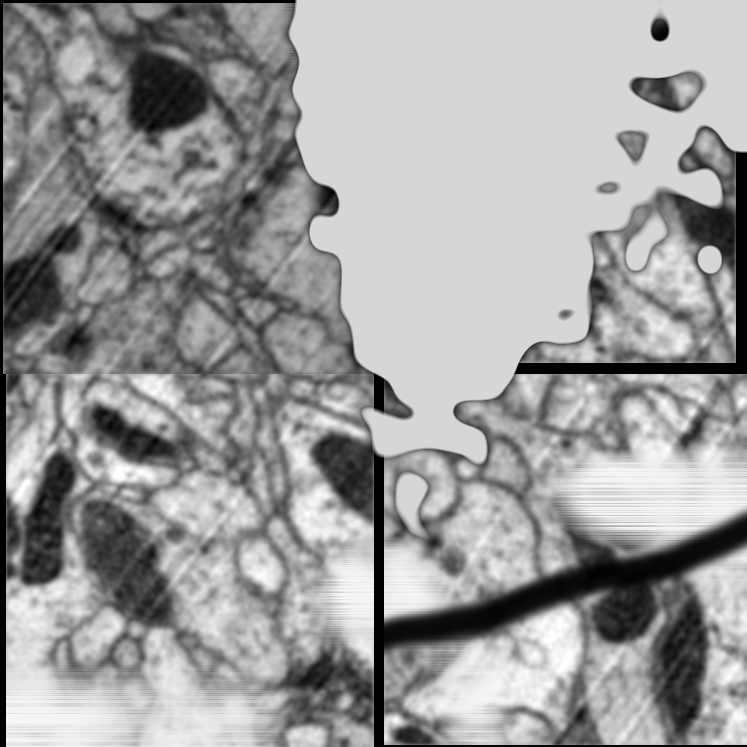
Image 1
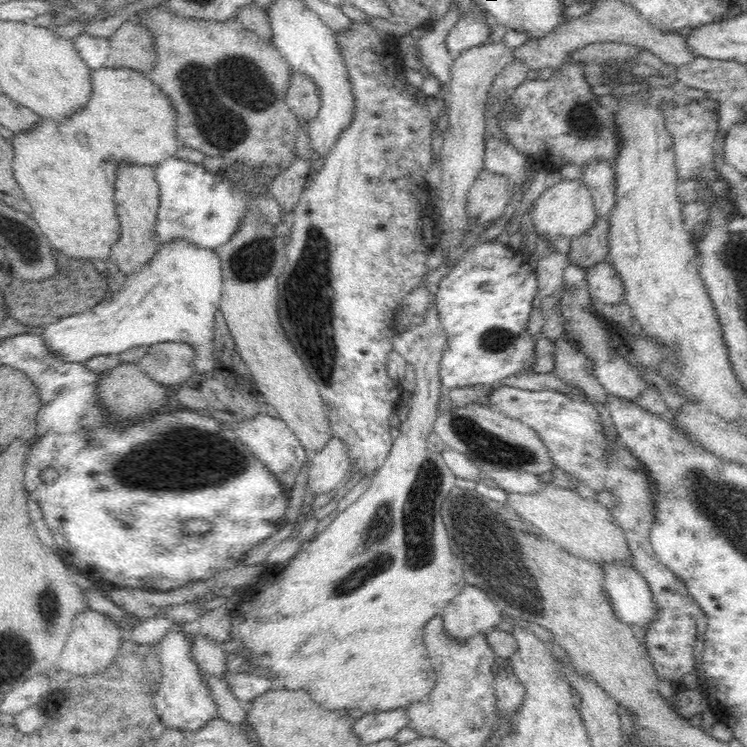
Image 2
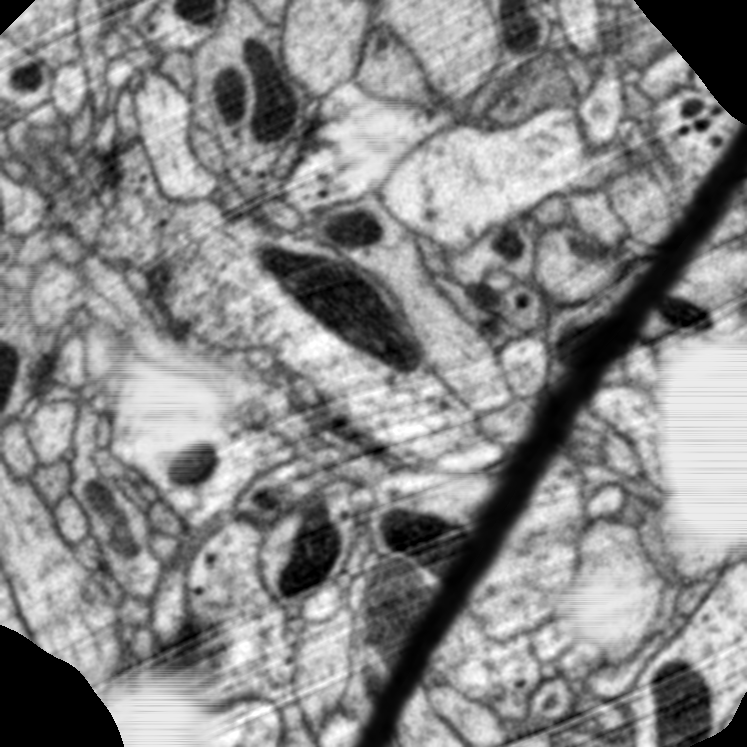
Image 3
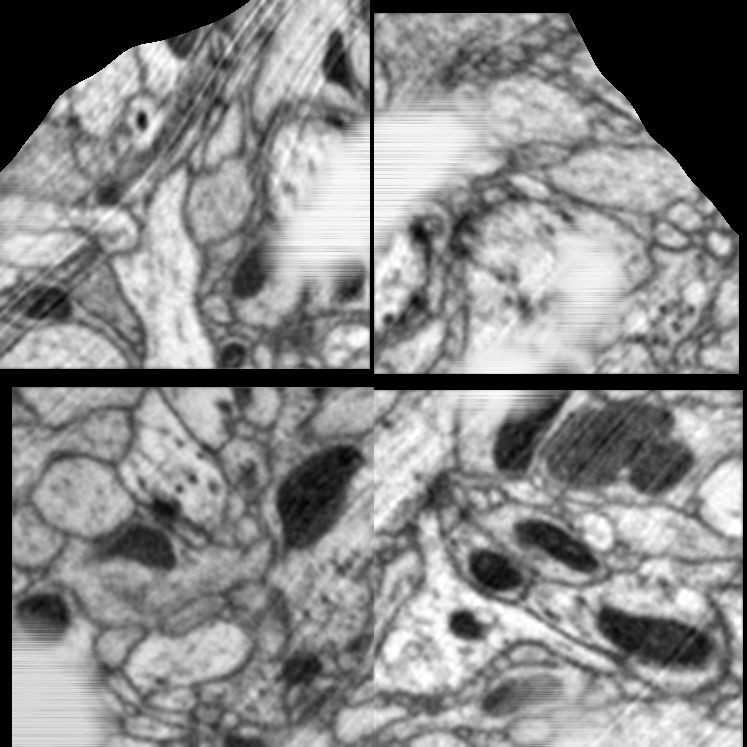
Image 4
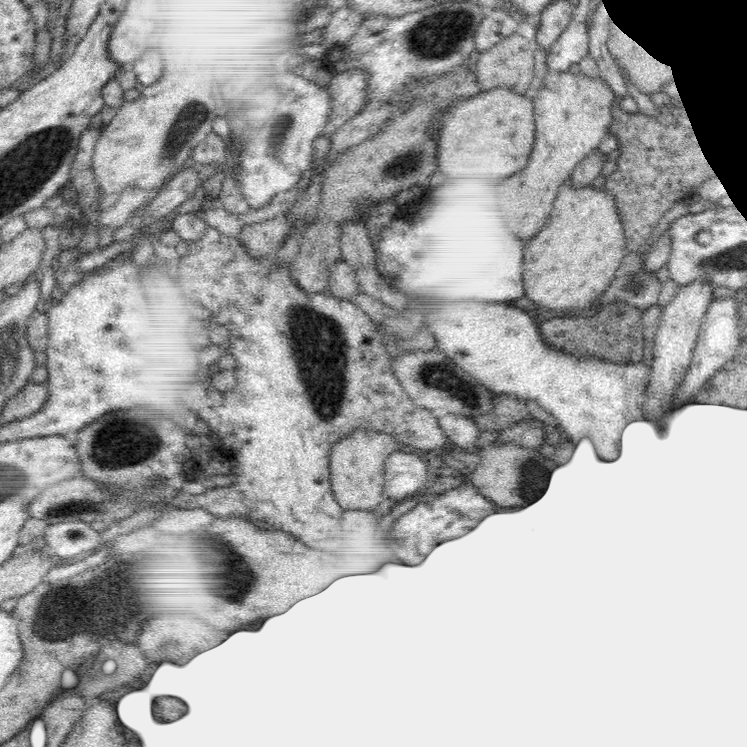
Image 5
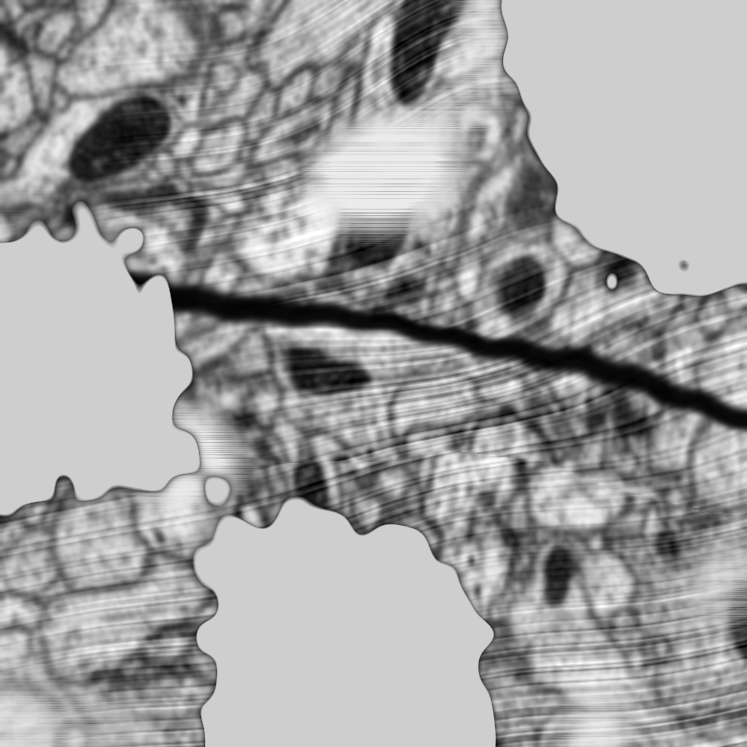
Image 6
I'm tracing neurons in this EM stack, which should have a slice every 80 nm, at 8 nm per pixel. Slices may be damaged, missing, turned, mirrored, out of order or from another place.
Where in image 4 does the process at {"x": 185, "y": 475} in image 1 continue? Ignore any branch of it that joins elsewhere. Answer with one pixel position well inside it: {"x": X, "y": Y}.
{"x": 645, "y": 530}

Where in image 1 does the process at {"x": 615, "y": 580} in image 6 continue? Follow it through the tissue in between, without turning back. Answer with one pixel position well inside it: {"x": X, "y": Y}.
{"x": 110, "y": 272}

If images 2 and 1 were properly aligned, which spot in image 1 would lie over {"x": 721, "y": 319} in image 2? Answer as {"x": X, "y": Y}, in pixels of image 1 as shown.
{"x": 723, "y": 297}

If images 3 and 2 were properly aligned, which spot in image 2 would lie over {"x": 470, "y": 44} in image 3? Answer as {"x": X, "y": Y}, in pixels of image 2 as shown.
{"x": 79, "y": 237}

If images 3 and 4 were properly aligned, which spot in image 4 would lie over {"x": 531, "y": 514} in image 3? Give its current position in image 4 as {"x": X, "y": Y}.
{"x": 554, "y": 233}

